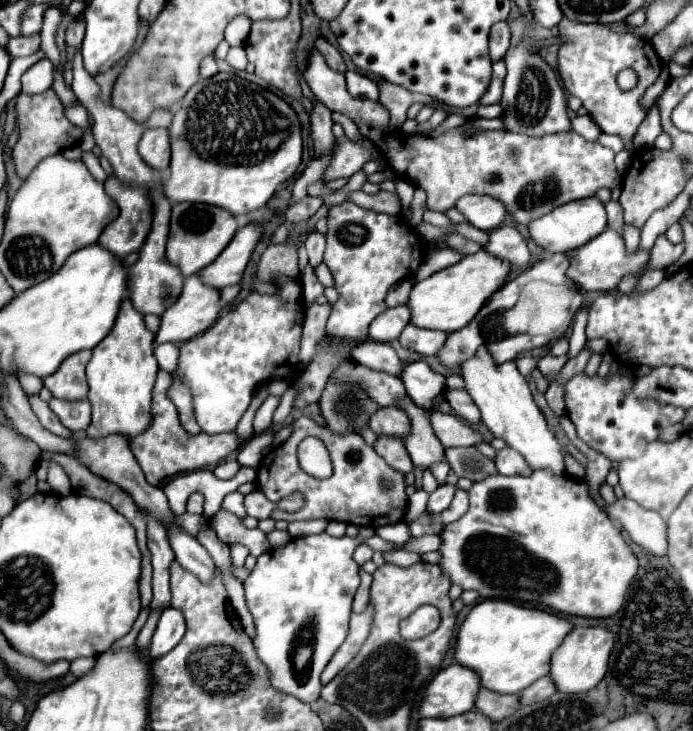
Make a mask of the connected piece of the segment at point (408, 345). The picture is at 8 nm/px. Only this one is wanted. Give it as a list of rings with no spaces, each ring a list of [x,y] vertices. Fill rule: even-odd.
[[[408,324],[402,330],[398,340],[406,350],[418,352],[420,356],[434,356],[438,348],[442,348],[446,336],[448,334],[438,332],[438,330],[424,330],[424,328],[414,328],[412,324]]]

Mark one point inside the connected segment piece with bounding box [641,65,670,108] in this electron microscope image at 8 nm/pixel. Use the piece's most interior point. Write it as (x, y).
(657, 88)

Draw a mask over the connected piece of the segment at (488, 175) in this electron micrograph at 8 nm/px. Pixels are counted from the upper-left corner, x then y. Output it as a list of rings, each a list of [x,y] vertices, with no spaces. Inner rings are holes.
[[[318,50],[312,52],[304,78],[326,108],[348,116],[364,138],[380,146],[392,172],[406,182],[412,180],[414,186],[428,194],[428,210],[448,212],[466,194],[492,194],[506,204],[518,224],[528,224],[552,212],[556,206],[586,198],[568,194],[596,194],[600,188],[612,188],[616,182],[620,184],[614,152],[598,142],[584,140],[576,132],[532,138],[508,130],[468,130],[460,126],[438,136],[406,134],[390,128],[390,112],[380,102],[350,96],[344,74],[334,72]],[[512,148],[518,150],[518,156],[510,156]]]

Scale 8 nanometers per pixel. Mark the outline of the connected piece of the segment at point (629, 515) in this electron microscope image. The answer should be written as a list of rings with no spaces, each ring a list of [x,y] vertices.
[[[620,498],[616,504],[608,506],[608,516],[618,520],[622,528],[628,532],[632,542],[642,546],[646,552],[654,556],[668,554],[668,540],[666,540],[666,522],[654,510],[646,510],[632,500]]]

